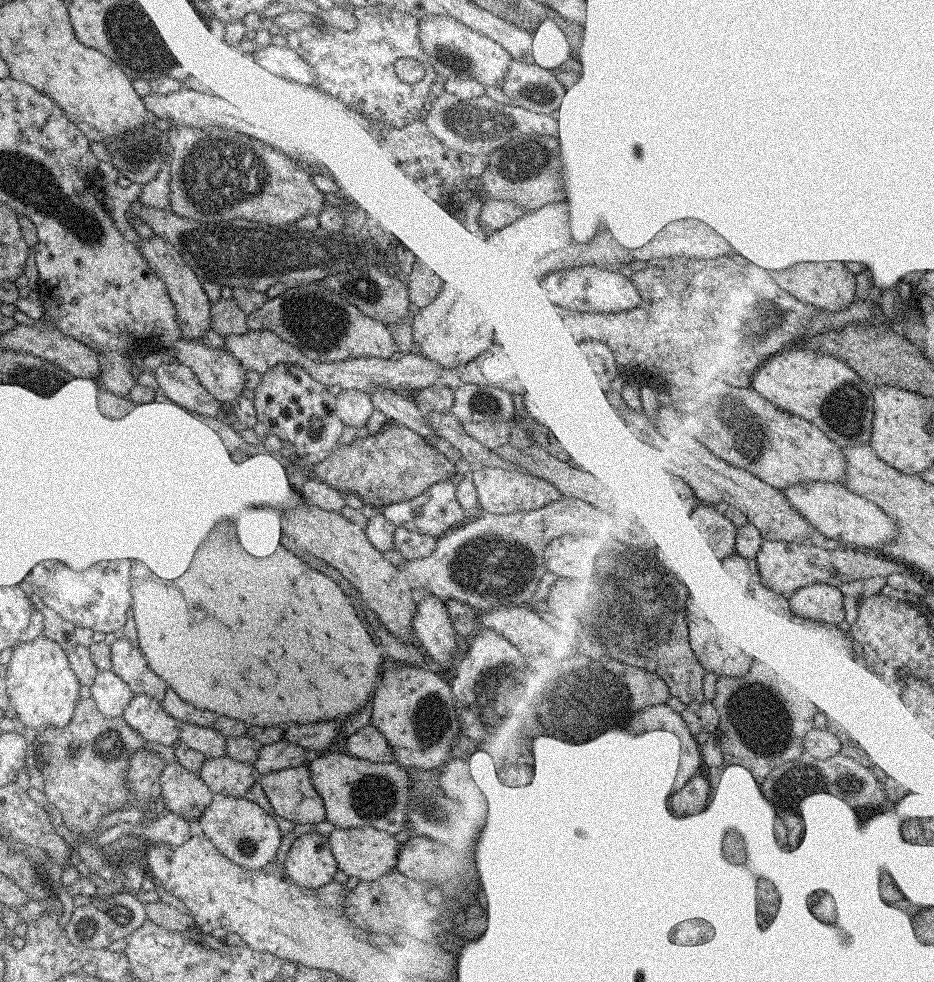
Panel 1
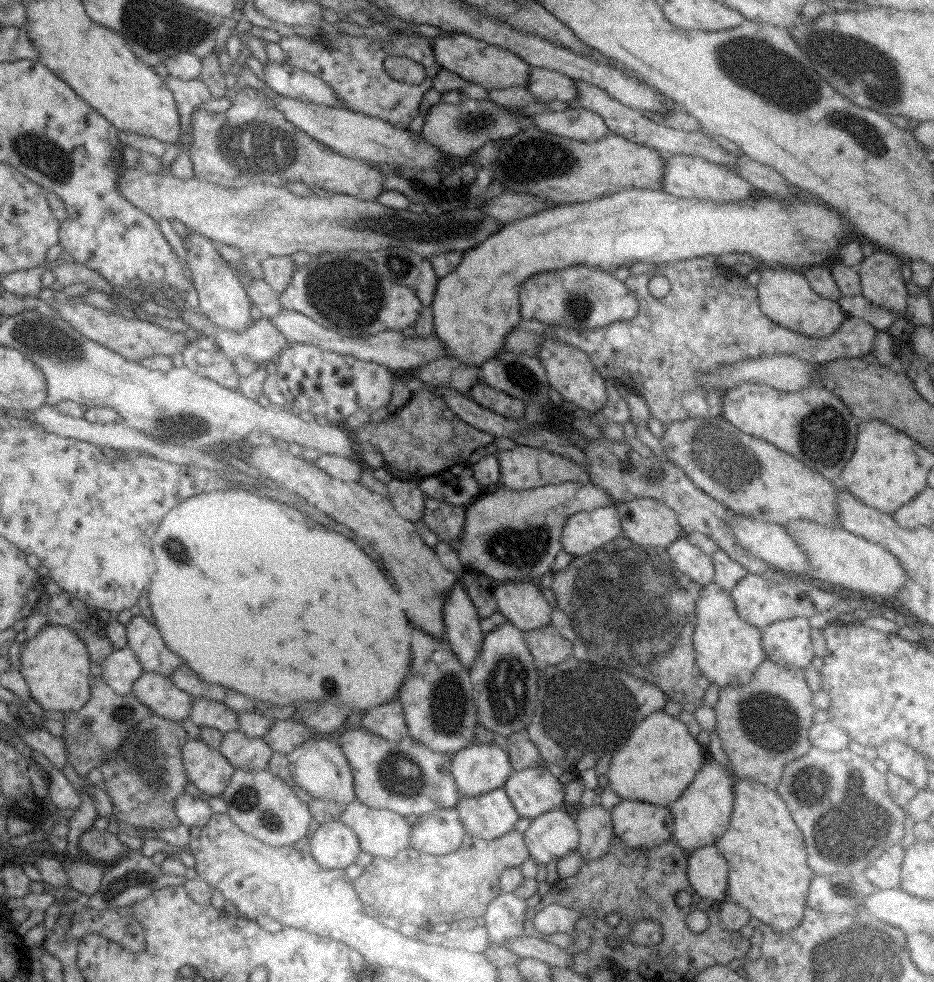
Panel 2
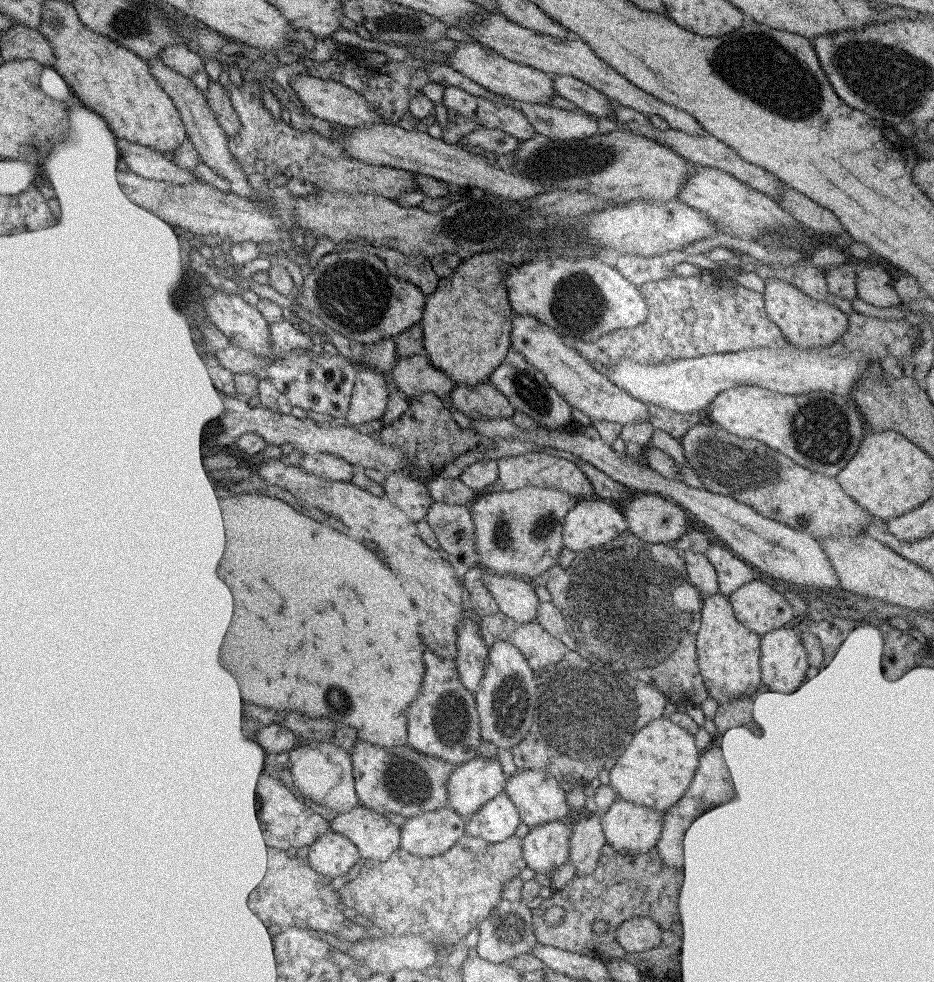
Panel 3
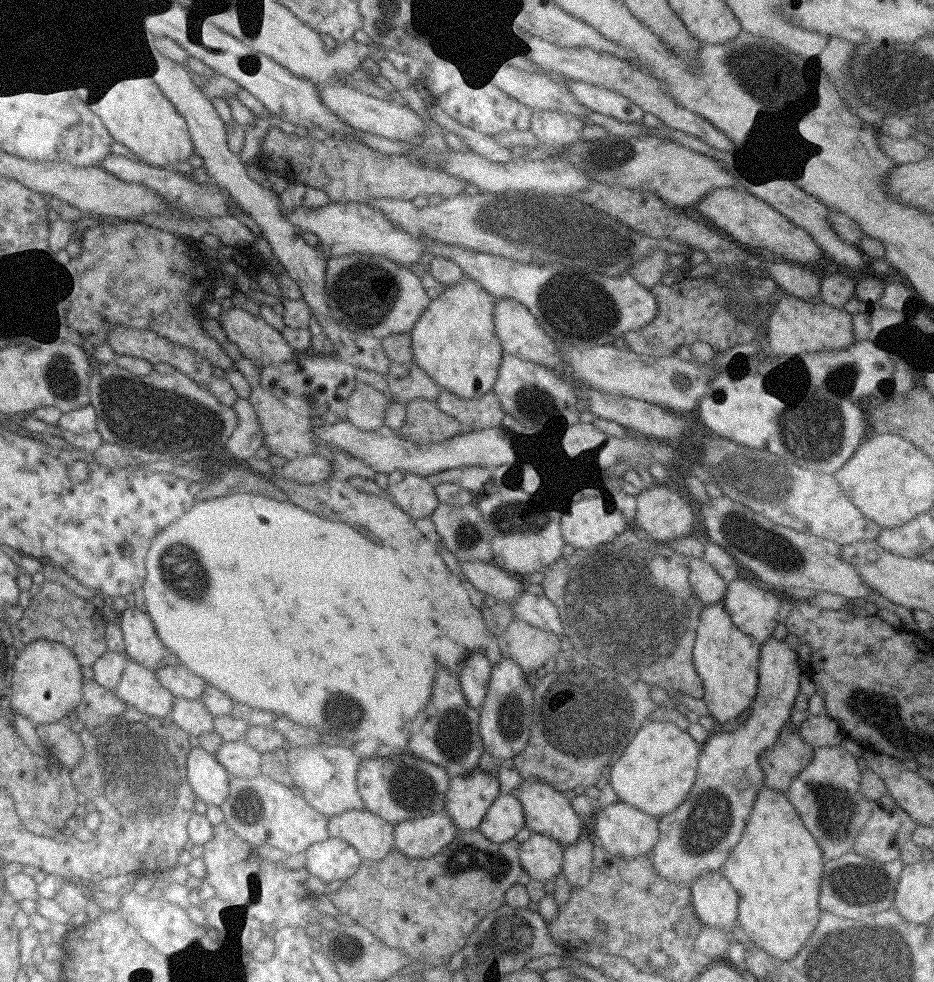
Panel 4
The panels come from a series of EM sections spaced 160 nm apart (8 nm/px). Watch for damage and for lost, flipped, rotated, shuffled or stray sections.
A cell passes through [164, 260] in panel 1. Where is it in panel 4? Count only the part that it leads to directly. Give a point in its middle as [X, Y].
[257, 341]

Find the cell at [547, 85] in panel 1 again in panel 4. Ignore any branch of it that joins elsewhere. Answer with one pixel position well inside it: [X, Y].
[596, 99]

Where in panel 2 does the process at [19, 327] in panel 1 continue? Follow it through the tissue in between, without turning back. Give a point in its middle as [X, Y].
[134, 340]

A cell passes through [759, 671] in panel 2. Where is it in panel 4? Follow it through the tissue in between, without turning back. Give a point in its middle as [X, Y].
[780, 763]

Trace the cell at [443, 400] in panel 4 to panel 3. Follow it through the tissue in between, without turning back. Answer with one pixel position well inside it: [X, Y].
[484, 401]

